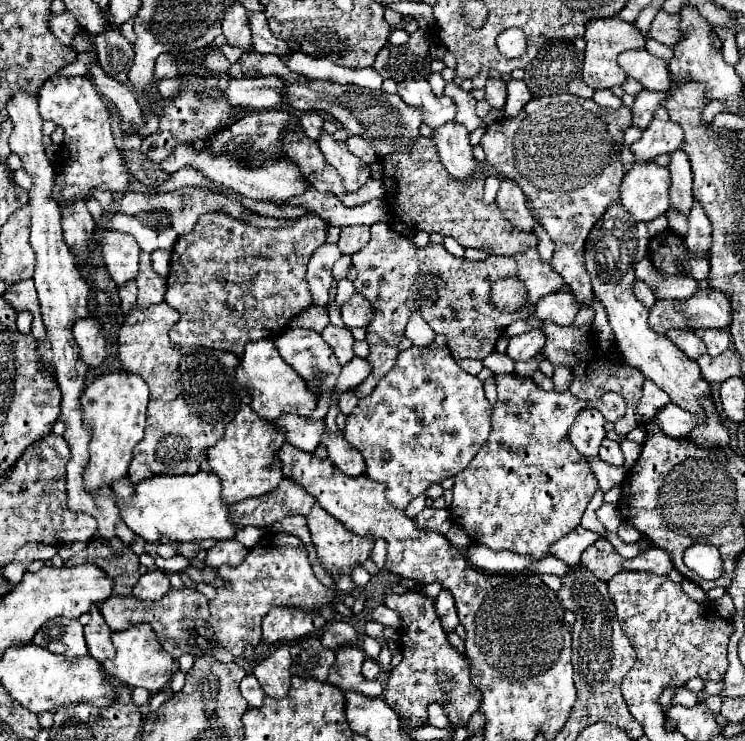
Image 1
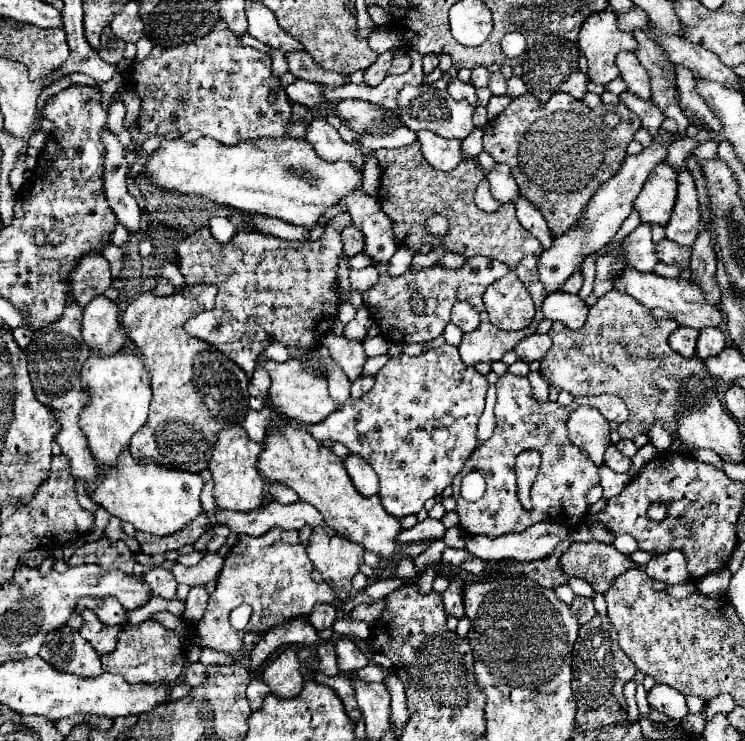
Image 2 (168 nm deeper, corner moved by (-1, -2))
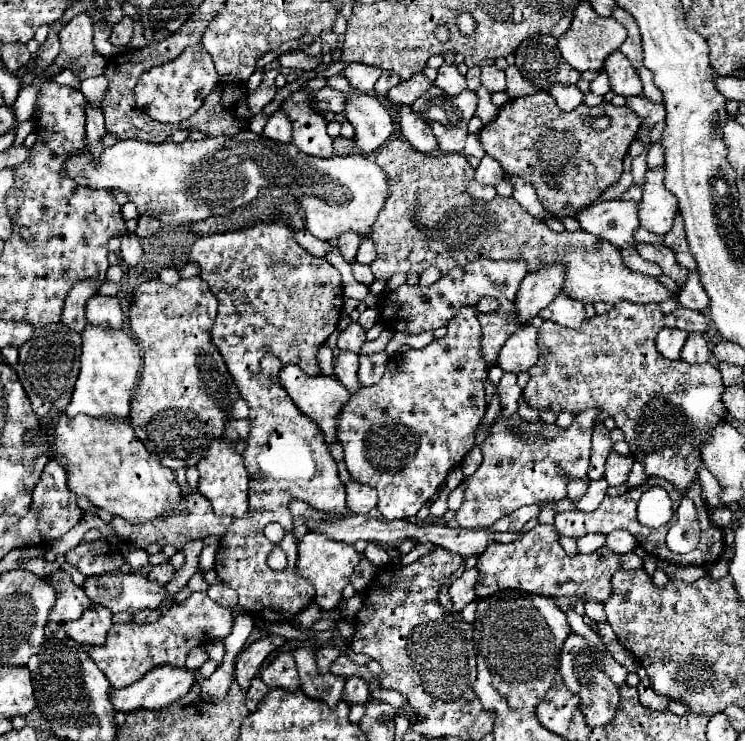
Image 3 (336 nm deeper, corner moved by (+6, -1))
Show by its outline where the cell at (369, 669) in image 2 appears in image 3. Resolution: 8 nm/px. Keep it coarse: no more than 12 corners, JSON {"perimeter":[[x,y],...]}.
{"perimeter":[[351,676],[345,682],[345,702],[365,704],[367,682]]}

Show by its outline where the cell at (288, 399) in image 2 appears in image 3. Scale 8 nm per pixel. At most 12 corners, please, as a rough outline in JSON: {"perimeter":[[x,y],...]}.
{"perimeter":[[293,364],[279,380],[325,434],[337,442],[335,420],[351,398],[335,376],[309,378]]}

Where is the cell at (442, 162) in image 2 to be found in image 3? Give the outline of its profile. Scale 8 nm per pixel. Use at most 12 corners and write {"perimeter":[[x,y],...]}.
{"perimeter":[[399,106],[399,128],[419,152],[433,152],[437,140],[411,106]]}

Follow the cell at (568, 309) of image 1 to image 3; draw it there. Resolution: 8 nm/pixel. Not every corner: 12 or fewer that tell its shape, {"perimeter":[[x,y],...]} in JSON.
{"perimeter":[[561,292],[539,316],[579,328],[583,302]]}

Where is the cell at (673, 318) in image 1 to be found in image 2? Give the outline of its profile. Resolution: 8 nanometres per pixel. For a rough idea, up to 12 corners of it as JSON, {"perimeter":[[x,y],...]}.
{"perimeter":[[610,291],[578,331],[552,323],[542,359],[572,397],[622,397],[622,439],[674,419],[701,359],[634,297]]}

